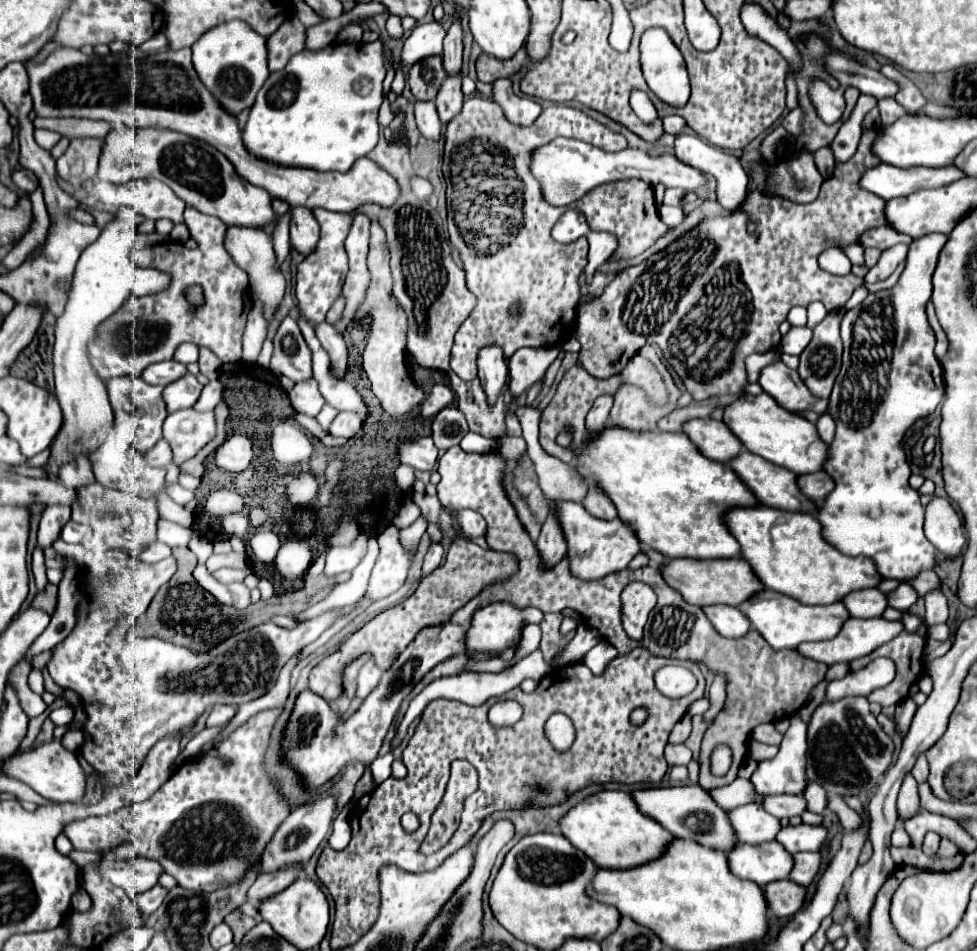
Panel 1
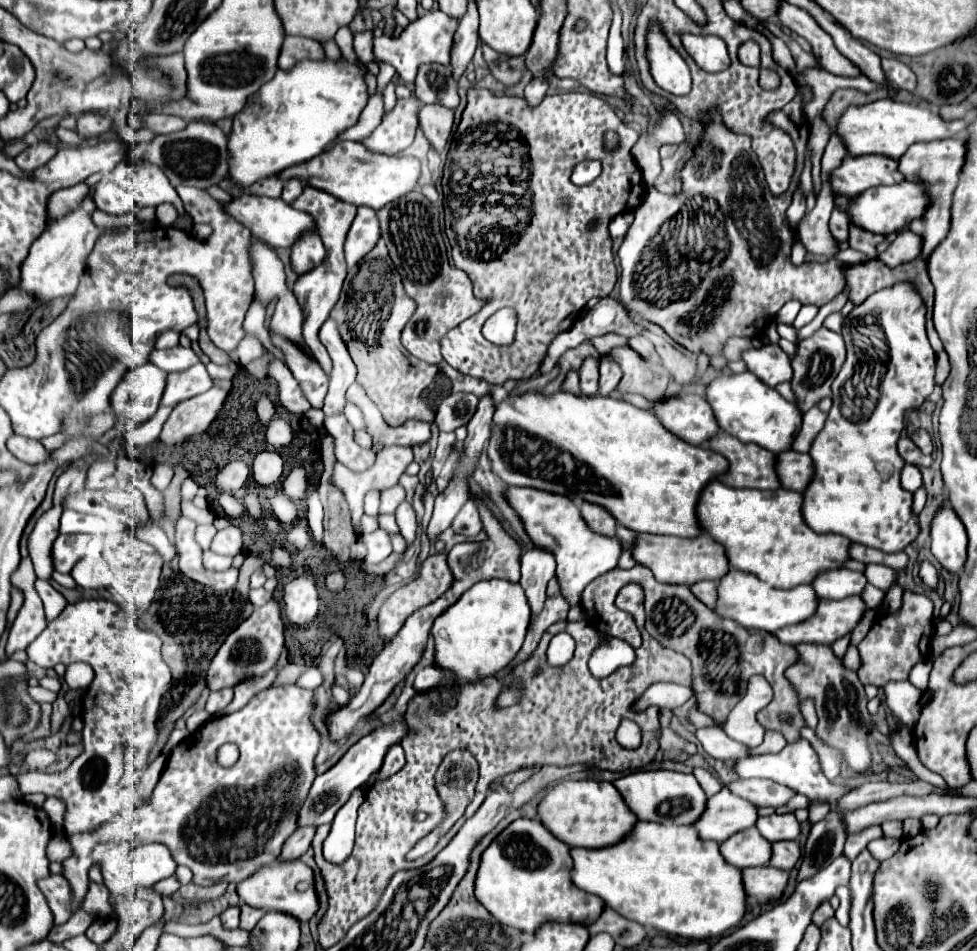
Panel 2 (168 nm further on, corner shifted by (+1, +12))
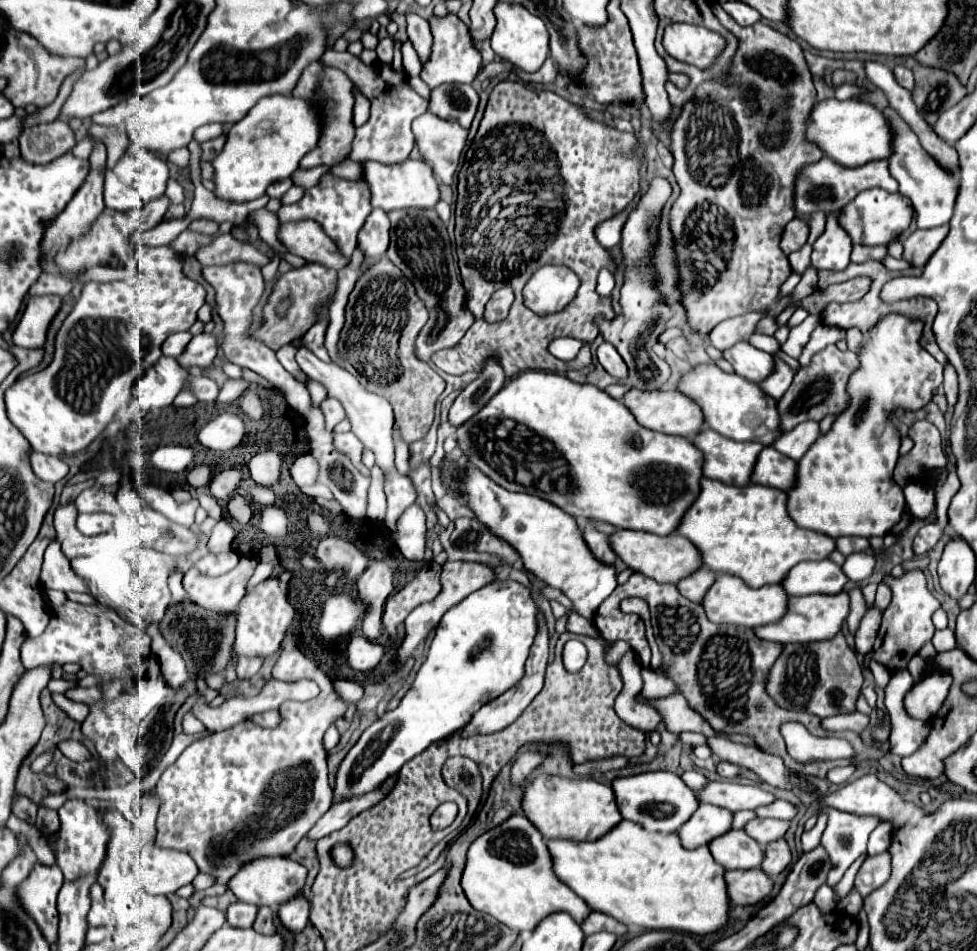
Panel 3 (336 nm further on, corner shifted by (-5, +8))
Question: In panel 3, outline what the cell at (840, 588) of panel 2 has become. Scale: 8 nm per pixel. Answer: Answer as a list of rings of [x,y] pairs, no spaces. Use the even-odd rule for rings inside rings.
[[[801,562],[793,566],[787,578],[783,580],[783,588],[791,596],[805,596],[805,594],[839,594],[847,586],[849,578],[843,570],[831,562]]]

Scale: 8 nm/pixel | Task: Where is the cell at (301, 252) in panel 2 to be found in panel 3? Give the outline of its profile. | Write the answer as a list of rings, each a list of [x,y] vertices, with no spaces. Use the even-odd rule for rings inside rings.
[[[307,262],[301,268],[291,268],[289,272],[285,272],[277,280],[269,302],[263,308],[265,324],[263,324],[261,330],[255,332],[255,336],[261,342],[265,342],[271,350],[279,350],[281,346],[289,344],[291,338],[297,338],[297,336],[305,334],[309,330],[309,326],[315,322],[315,314],[313,314],[315,304],[319,304],[321,300],[329,298],[329,294],[335,290],[335,282],[337,282],[337,272],[331,270],[331,268],[327,268],[327,266],[315,264],[315,262]],[[283,300],[289,300],[289,308],[287,308],[287,314],[285,316],[279,316],[277,314],[277,306]]]

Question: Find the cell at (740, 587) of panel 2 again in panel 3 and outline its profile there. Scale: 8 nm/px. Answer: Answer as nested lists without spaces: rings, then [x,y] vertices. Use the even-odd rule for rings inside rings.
[[[719,574],[715,584],[709,588],[707,596],[703,598],[703,608],[707,612],[707,618],[715,624],[735,624],[743,628],[757,628],[757,626],[779,622],[779,618],[787,614],[787,602],[789,602],[789,596],[779,584],[749,588],[741,578],[735,578],[731,574]]]

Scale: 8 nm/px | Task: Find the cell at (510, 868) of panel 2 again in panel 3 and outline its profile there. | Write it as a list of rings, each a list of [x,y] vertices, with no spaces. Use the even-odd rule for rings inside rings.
[[[523,814],[511,816],[471,844],[461,886],[475,910],[491,914],[517,932],[533,932],[543,918],[555,912],[571,914],[577,924],[593,912],[583,898],[555,878],[547,842]]]

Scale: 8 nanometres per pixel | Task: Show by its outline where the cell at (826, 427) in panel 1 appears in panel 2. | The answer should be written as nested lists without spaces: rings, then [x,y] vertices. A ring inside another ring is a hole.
[[[817,406],[813,410],[805,412],[803,418],[801,418],[801,428],[799,428],[797,436],[795,436],[795,442],[791,444],[791,450],[807,452],[811,442],[813,442],[813,438],[819,434],[821,426],[825,424],[825,418],[827,418],[827,414],[823,414]]]

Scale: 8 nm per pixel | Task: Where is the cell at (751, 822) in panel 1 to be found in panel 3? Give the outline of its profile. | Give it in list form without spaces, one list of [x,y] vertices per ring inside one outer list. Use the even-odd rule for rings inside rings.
[[[701,804],[697,812],[679,828],[679,838],[683,846],[697,848],[709,844],[711,840],[727,834],[733,828],[733,812],[721,806]]]

